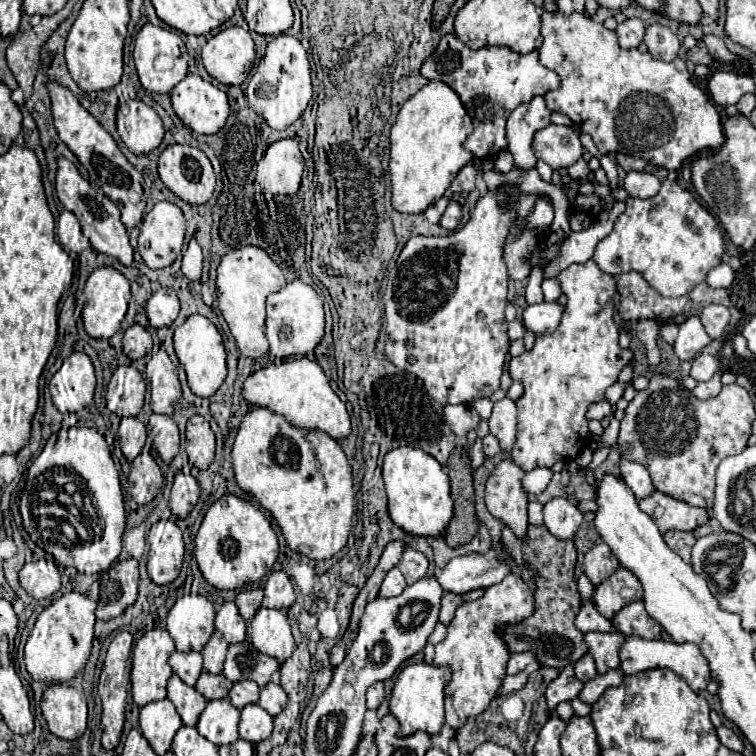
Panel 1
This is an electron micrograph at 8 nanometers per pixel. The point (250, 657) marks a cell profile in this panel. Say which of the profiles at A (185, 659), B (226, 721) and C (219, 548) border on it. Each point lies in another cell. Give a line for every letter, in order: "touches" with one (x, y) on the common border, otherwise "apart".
A: apart
B: apart
C: apart

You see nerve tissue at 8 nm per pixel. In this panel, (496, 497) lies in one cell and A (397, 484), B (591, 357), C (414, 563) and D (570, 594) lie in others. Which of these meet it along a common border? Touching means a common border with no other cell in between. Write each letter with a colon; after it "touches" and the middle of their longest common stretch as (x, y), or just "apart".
A: apart
B: touches (517, 465)
C: apart
D: touches (515, 534)

